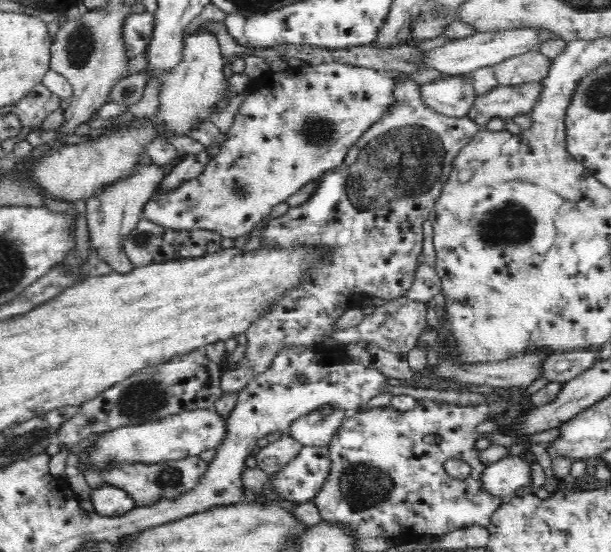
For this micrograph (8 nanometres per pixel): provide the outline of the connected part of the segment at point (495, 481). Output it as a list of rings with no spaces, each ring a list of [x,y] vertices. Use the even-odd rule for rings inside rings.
[[[514,451],[499,461],[486,465],[483,474],[481,474],[481,489],[495,497],[512,497],[515,490],[519,490],[525,484],[530,485],[529,478],[531,478],[531,465],[517,456]]]

